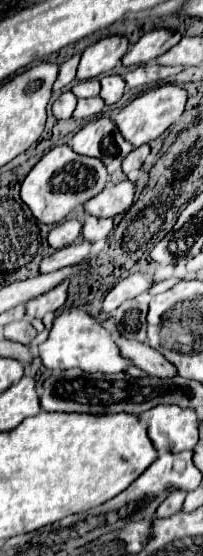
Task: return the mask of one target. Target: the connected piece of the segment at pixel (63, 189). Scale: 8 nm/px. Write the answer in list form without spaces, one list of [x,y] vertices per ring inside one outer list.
[[[62,144],[52,148],[38,160],[38,164],[30,170],[30,174],[22,182],[20,196],[40,222],[56,224],[64,220],[76,206],[84,204],[86,200],[102,192],[106,182],[108,182],[108,170],[100,162],[100,158],[76,154],[68,144]]]

